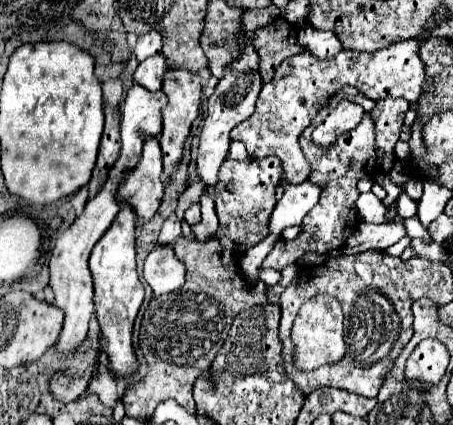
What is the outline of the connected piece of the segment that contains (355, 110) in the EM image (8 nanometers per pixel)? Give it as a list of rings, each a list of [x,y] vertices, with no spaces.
[[[339,101],[337,107],[333,107],[327,113],[327,117],[313,129],[311,139],[317,147],[325,147],[325,149],[333,147],[343,133],[357,127],[361,117],[363,117],[363,109],[359,105],[349,101]]]

